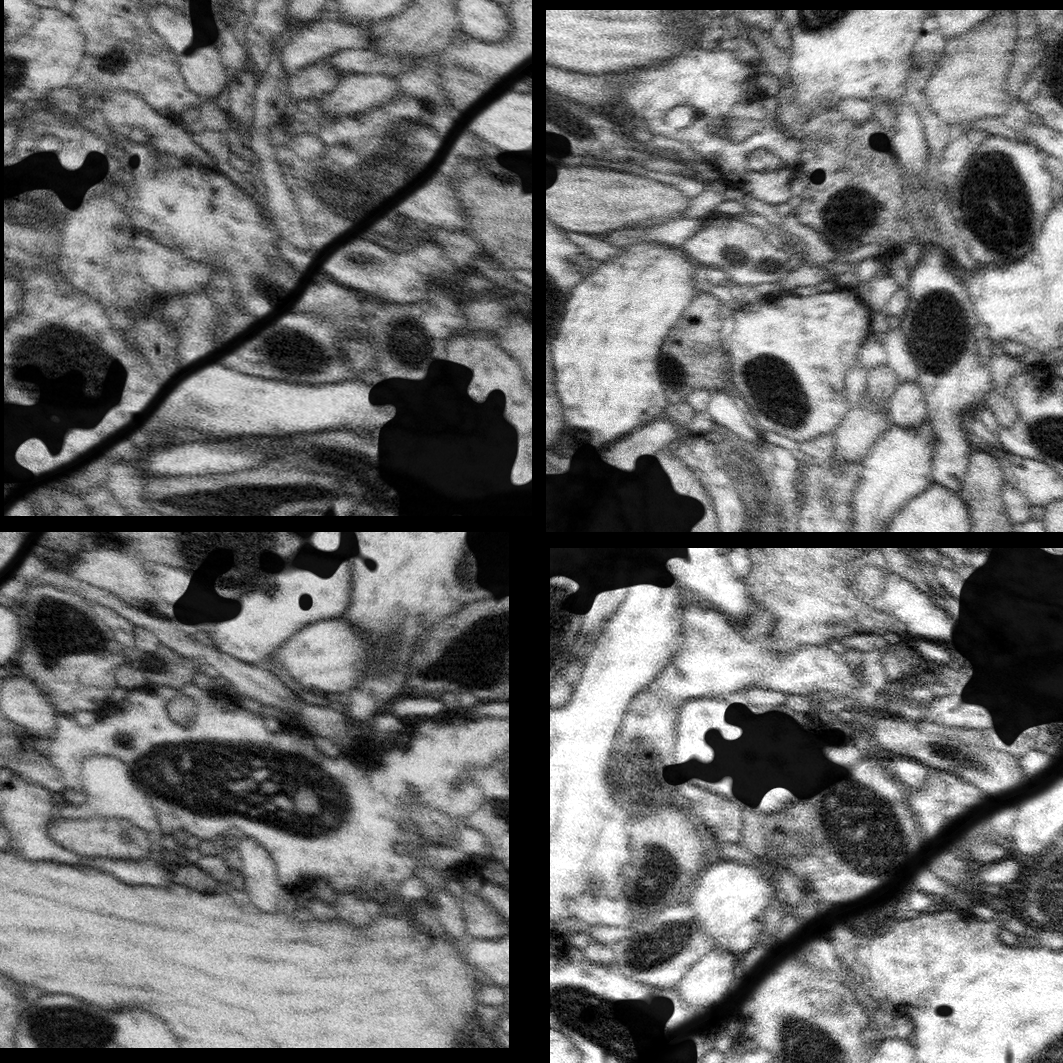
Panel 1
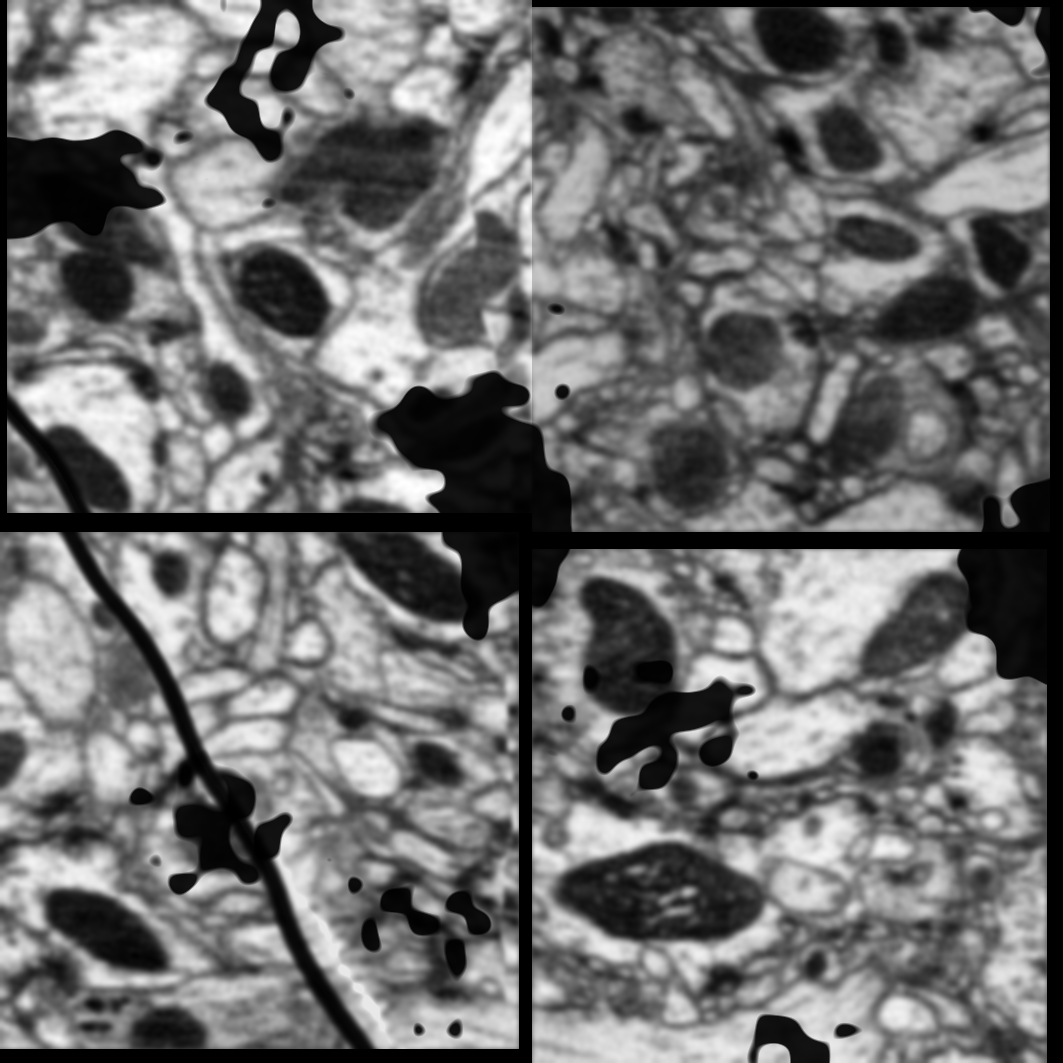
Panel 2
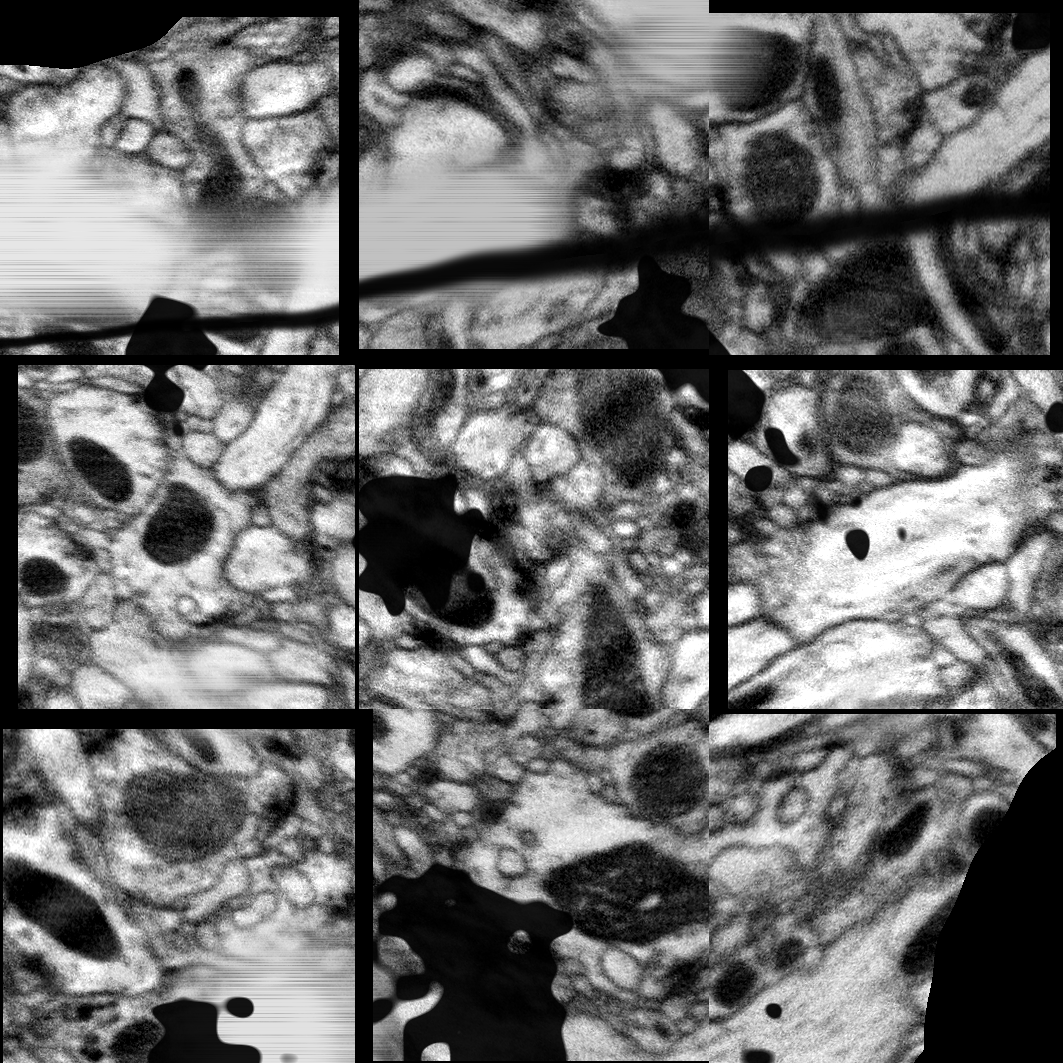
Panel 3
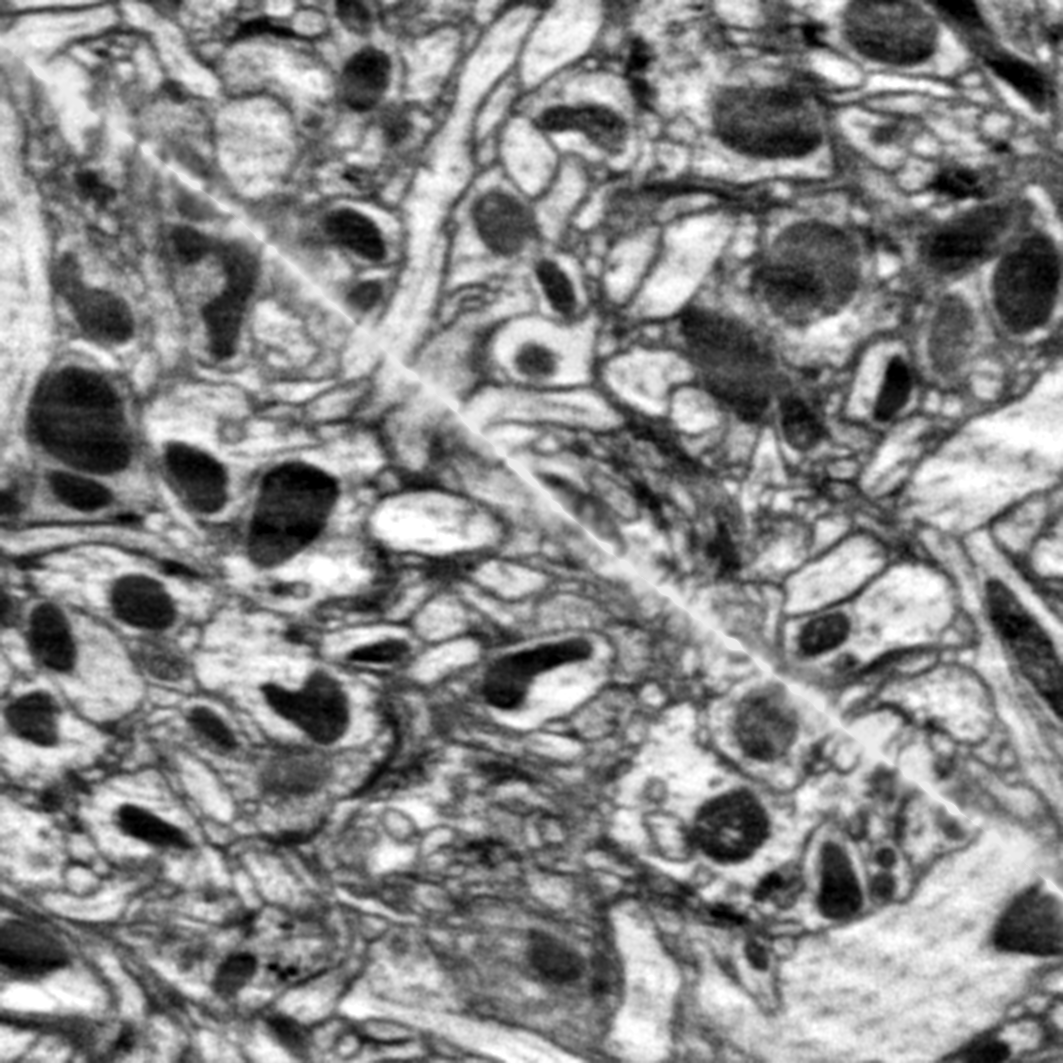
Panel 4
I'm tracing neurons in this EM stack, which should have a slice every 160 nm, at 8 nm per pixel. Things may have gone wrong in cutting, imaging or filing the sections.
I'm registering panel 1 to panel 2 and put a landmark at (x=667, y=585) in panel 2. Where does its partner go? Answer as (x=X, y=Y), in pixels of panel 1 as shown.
(x=842, y=1009)

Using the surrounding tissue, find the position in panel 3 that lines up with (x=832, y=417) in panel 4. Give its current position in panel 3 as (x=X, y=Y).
(x=738, y=467)

